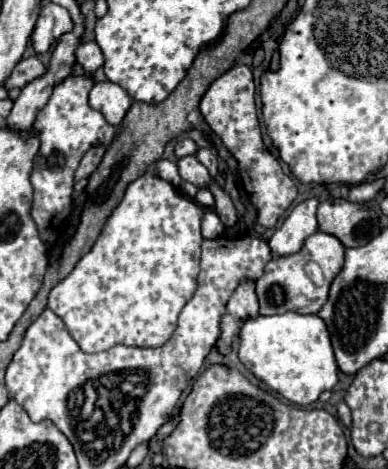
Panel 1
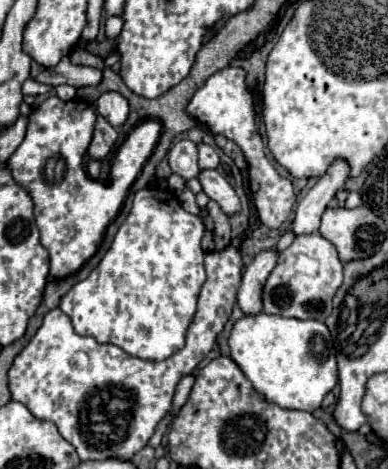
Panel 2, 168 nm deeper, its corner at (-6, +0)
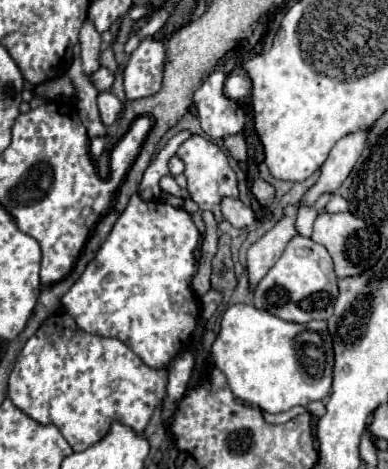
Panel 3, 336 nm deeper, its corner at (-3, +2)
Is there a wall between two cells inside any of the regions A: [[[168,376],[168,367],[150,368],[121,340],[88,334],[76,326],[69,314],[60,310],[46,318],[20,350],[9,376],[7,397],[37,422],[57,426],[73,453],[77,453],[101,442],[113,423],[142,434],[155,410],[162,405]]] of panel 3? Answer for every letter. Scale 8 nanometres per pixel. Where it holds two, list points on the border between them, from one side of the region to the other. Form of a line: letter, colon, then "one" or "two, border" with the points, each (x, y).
A: one

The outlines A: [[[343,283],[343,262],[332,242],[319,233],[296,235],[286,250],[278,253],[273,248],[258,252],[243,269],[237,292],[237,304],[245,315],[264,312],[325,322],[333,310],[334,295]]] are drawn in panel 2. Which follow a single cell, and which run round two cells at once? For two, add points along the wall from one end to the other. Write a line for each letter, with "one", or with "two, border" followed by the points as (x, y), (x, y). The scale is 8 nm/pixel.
A: two, border (279, 253), (275, 265), (263, 284), (261, 311)

